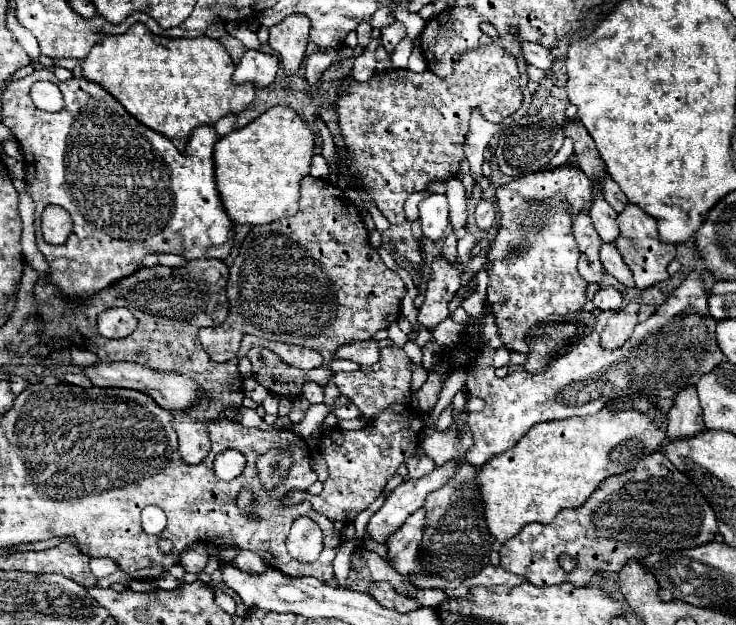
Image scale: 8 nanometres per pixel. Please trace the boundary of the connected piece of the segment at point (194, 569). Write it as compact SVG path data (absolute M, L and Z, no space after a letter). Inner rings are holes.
M194 543L194 545L190 545L186 551L182 551L182 555L180 555L178 561L184 565L184 569L186 569L188 573L200 575L200 573L206 569L208 553L206 553L206 549L204 549L202 543Z

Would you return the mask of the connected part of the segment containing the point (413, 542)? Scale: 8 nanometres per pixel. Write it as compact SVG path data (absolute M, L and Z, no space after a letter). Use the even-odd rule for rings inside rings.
M424 507L414 511L404 521L404 525L386 541L390 557L396 559L394 569L400 571L404 579L408 579L408 573L422 573L422 569L418 569L416 565L416 557L418 557L422 531L424 531L424 515L426 515Z

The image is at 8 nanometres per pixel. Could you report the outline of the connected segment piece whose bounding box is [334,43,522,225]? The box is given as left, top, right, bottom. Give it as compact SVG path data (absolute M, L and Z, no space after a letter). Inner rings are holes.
M494 43L464 53L450 79L440 79L430 71L412 73L408 69L388 69L376 73L366 83L354 81L350 77L340 79L334 105L338 109L340 137L346 143L344 155L348 159L348 187L362 189L376 201L378 209L390 223L400 225L406 219L402 205L410 193L424 191L430 181L446 181L458 175L458 163L464 159L462 145L468 133L468 119L474 107L482 107L488 121L502 123L522 105L518 79L520 73L514 57Z

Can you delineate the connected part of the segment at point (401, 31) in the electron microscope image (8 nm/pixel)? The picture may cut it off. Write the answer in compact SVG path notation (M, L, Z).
M394 21L392 25L382 27L380 33L382 33L382 45L384 45L388 51L392 51L392 49L404 39L404 35L406 35L406 27L404 27L402 23Z

